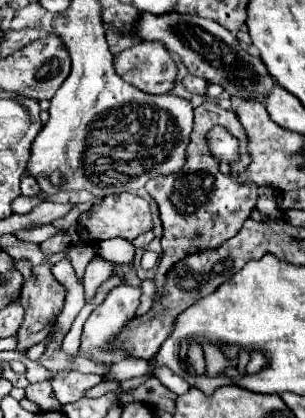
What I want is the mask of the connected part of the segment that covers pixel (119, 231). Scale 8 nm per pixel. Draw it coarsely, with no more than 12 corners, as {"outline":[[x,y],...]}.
{"outline":[[107,195],[81,215],[89,241],[133,241],[153,229],[149,201]]}

